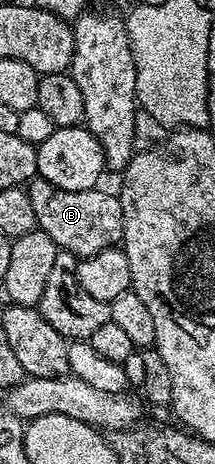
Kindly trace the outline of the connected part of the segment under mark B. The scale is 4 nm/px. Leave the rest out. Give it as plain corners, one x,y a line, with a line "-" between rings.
37,176
29,182
28,192
32,199
32,211
36,211
36,223
52,243
56,243
63,253
71,253
79,259
96,255
96,251
115,248
121,242
124,227
124,211
113,192
105,193
102,187
95,187
88,191
64,191
42,177

